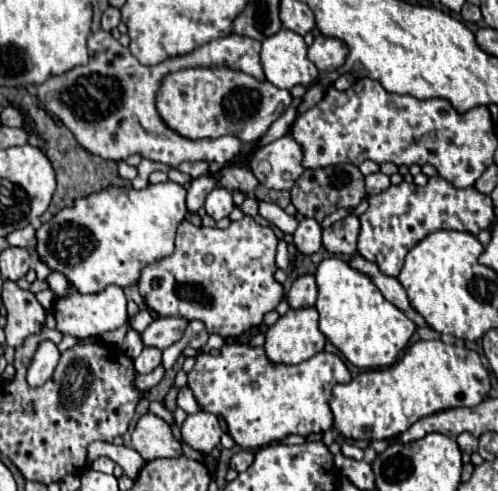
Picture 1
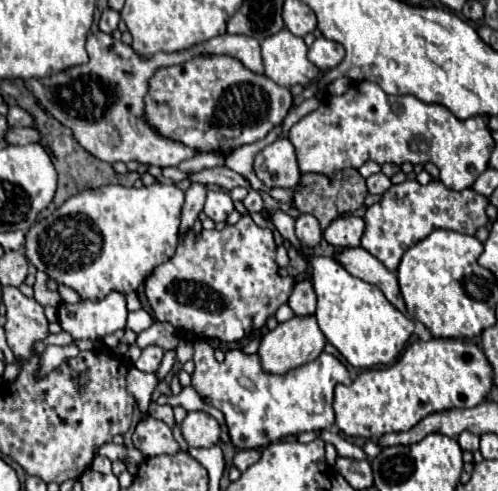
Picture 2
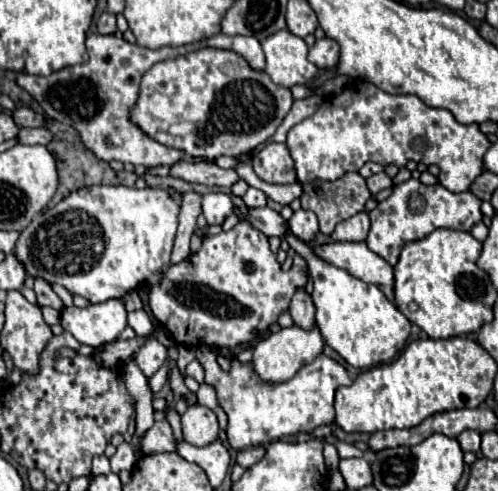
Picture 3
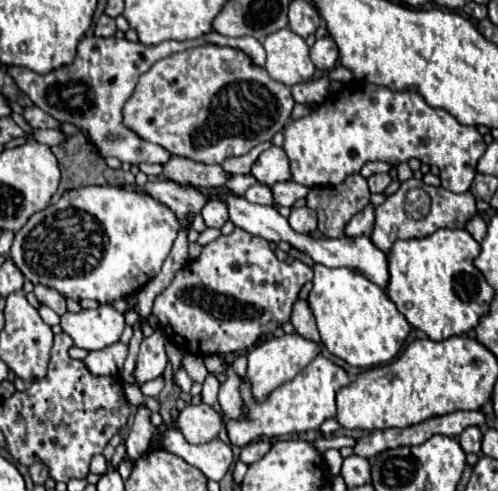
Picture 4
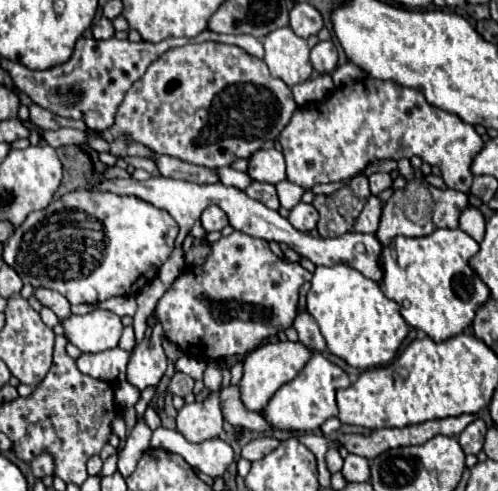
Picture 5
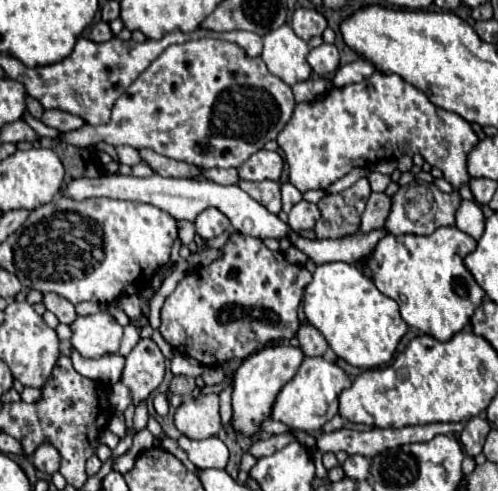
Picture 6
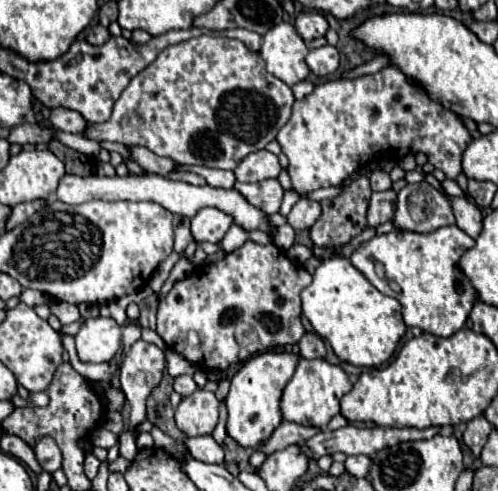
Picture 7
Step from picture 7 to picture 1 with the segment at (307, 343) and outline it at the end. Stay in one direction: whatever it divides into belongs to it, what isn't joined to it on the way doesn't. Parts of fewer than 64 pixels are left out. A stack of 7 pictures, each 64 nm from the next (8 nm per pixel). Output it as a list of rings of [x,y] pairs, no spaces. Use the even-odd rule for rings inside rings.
[[[306,274],[292,284],[288,292],[288,304],[292,308],[312,308],[316,304],[316,296],[318,296],[316,280],[312,274]]]

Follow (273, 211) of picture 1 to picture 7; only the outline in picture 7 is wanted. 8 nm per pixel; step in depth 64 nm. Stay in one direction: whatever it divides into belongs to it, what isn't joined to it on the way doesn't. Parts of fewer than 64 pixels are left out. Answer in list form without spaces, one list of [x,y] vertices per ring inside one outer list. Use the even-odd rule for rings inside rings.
[[[340,256],[322,260],[316,268],[312,284],[302,290],[302,314],[310,320],[312,328],[330,342],[334,354],[354,366],[376,368],[384,364],[406,332],[400,302],[378,292],[348,258]]]

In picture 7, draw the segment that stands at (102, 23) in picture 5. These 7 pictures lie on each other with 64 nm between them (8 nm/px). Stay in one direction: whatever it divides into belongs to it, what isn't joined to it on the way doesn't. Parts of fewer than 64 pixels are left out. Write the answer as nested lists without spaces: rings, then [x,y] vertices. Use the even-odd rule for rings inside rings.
[[[94,26],[90,32],[88,32],[88,36],[86,36],[86,42],[88,44],[92,44],[92,46],[100,46],[100,44],[104,44],[106,40],[110,38],[110,32],[108,32],[108,28],[104,28],[104,26]]]

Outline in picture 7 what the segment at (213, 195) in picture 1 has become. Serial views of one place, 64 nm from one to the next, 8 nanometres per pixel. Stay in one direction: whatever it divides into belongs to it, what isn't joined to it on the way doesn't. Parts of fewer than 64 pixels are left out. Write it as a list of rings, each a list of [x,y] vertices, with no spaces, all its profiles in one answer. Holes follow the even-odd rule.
[[[202,208],[192,218],[190,230],[192,230],[196,244],[202,244],[202,242],[214,242],[216,244],[224,238],[224,234],[228,232],[228,228],[232,224],[234,224],[234,220],[226,212],[220,212],[218,208]]]

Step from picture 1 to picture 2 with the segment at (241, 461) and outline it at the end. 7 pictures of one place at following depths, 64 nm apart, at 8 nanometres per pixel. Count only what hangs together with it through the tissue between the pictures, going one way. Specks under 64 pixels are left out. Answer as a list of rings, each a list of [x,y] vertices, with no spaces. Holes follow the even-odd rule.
[[[238,450],[234,456],[234,464],[240,472],[244,472],[248,466],[252,466],[256,460],[260,460],[260,450]]]

